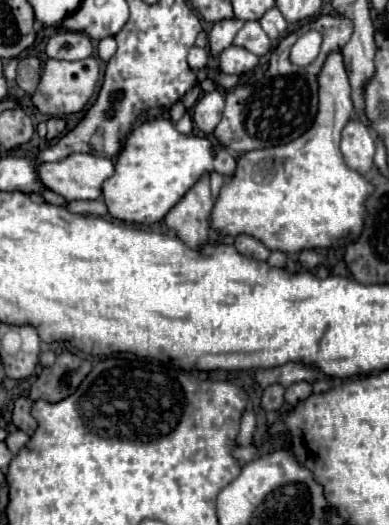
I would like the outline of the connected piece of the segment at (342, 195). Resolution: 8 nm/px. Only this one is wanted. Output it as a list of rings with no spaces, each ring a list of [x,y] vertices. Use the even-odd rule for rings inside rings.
[[[331,54],[325,60],[325,66],[319,74],[319,112],[313,126],[301,138],[289,144],[241,154],[237,158],[237,170],[223,184],[219,196],[215,198],[215,206],[211,210],[211,228],[229,236],[249,234],[261,240],[269,250],[281,250],[281,252],[327,248],[335,238],[361,234],[365,216],[365,198],[373,192],[373,186],[365,176],[345,166],[339,150],[341,130],[351,120],[351,112],[353,112],[351,88],[347,82],[347,72],[343,68],[343,56]]]

